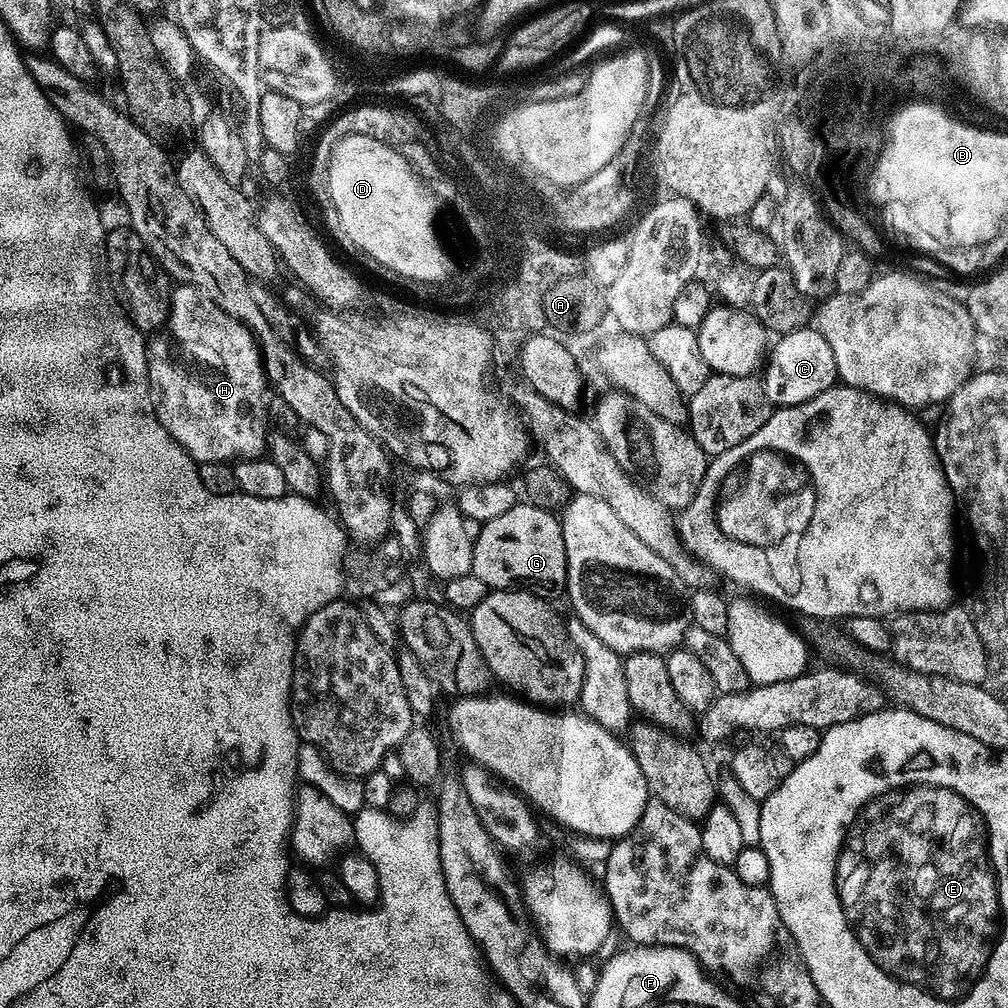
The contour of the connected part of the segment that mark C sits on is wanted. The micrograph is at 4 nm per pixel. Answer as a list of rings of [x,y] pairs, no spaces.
[[[805,326],[793,332],[783,333],[776,345],[771,345],[763,365],[762,383],[768,401],[776,408],[798,406],[802,402],[810,402],[810,398],[818,398],[826,390],[837,387],[838,377],[834,354],[817,332],[815,327]]]

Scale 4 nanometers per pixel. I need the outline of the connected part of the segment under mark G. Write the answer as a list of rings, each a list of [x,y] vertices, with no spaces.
[[[517,502],[498,518],[479,525],[472,542],[471,575],[482,578],[489,590],[523,590],[533,592],[549,602],[565,595],[568,587],[568,563],[566,562],[566,542],[562,538],[560,516],[555,512],[538,510],[538,506],[527,502]]]

